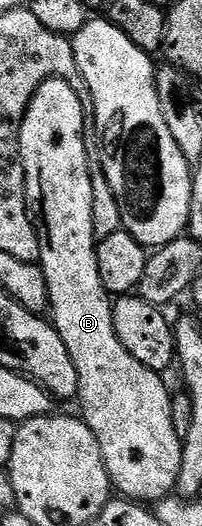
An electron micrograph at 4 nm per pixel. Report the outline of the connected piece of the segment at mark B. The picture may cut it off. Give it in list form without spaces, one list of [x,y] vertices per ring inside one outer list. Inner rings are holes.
[[[48,79],[37,90],[27,109],[19,137],[21,160],[25,166],[25,206],[41,242],[39,262],[47,277],[51,322],[59,337],[63,337],[63,345],[67,345],[71,361],[75,361],[75,369],[79,373],[80,418],[84,419],[91,433],[95,433],[95,441],[99,441],[110,484],[116,490],[118,487],[124,498],[142,505],[156,505],[162,499],[170,498],[177,490],[179,465],[183,465],[183,439],[175,433],[175,421],[171,417],[173,395],[165,388],[161,380],[164,378],[158,372],[139,365],[139,361],[123,349],[123,341],[119,341],[115,333],[114,300],[99,277],[99,240],[93,235],[91,156],[85,148],[85,134],[83,105],[75,89],[71,89],[71,85],[62,79]]]

